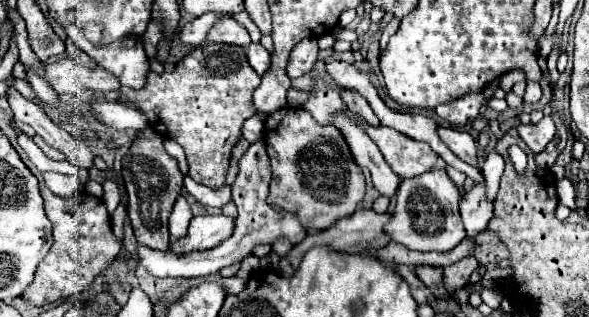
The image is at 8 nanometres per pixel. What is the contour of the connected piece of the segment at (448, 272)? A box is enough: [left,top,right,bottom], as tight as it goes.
[443,256,479,294]

